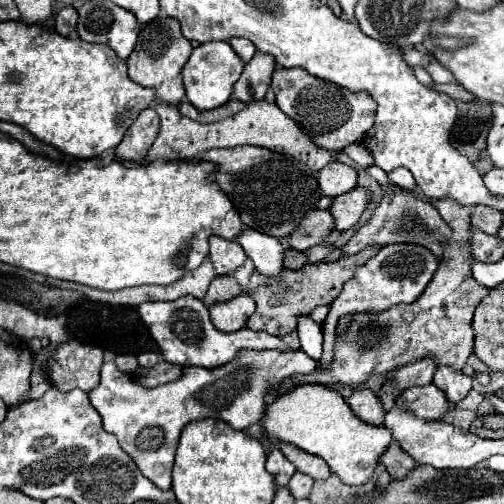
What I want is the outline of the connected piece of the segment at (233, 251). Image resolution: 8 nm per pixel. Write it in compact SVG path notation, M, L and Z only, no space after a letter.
M221 236L209 238L209 260L213 262L215 272L221 274L233 274L235 268L239 268L245 262L245 252L235 240L225 240Z

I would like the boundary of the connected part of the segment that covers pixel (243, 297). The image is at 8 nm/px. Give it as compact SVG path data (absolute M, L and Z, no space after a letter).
M239 294L233 300L209 306L209 312L215 328L219 328L221 332L235 332L241 330L247 318L255 312L255 300L251 300L249 294Z

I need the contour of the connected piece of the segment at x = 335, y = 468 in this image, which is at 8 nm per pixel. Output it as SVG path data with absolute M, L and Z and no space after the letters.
M301 384L293 392L273 400L267 404L261 424L271 442L289 442L327 460L331 472L347 486L365 484L381 462L385 448L393 442L389 428L365 424L355 416L345 398L325 384Z

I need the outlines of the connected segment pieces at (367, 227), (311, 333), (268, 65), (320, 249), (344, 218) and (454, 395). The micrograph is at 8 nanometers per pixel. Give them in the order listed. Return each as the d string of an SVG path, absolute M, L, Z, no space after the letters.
M387 190L381 204L377 206L375 214L367 224L363 224L357 234L341 248L343 254L357 254L369 244L393 244L393 242L409 242L409 244L421 244L429 248L437 258L441 258L441 238L449 236L451 230L443 222L443 218L437 214L437 210L431 206L431 202L407 192L407 190Z
M301 316L297 322L297 333L300 340L300 348L309 354L315 361L319 361L323 353L322 325L313 322L309 316Z
M255 52L255 56L245 64L243 74L235 84L233 96L243 102L261 100L271 84L273 72L275 72L273 56L265 52Z
M319 244L317 248L311 248L309 252L305 252L307 256L309 256L309 262L311 264L315 264L315 262L319 262L319 260L323 260L333 248L337 248L335 244Z
M353 188L341 196L337 196L329 208L335 216L335 228L337 230L349 230L353 228L361 214L365 212L367 204L371 200L371 192L365 188Z
M437 368L433 376L433 384L441 392L445 392L449 402L459 402L471 390L471 378L463 372L457 372L455 368Z

